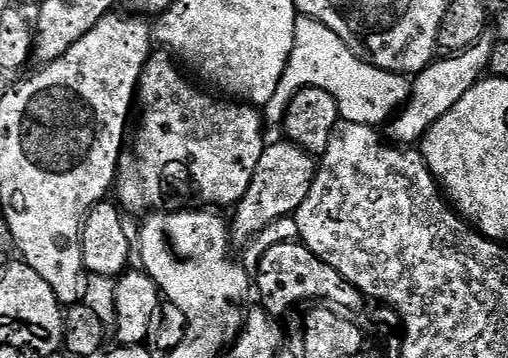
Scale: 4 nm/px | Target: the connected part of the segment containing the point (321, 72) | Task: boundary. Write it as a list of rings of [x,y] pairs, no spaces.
[[[304,16],[296,20],[293,51],[285,75],[281,75],[281,83],[277,83],[277,95],[265,106],[266,120],[282,122],[293,95],[302,89],[329,91],[339,104],[340,118],[346,123],[379,127],[382,121],[390,122],[396,112],[391,106],[391,73],[363,61],[336,33],[329,31],[329,27]]]

